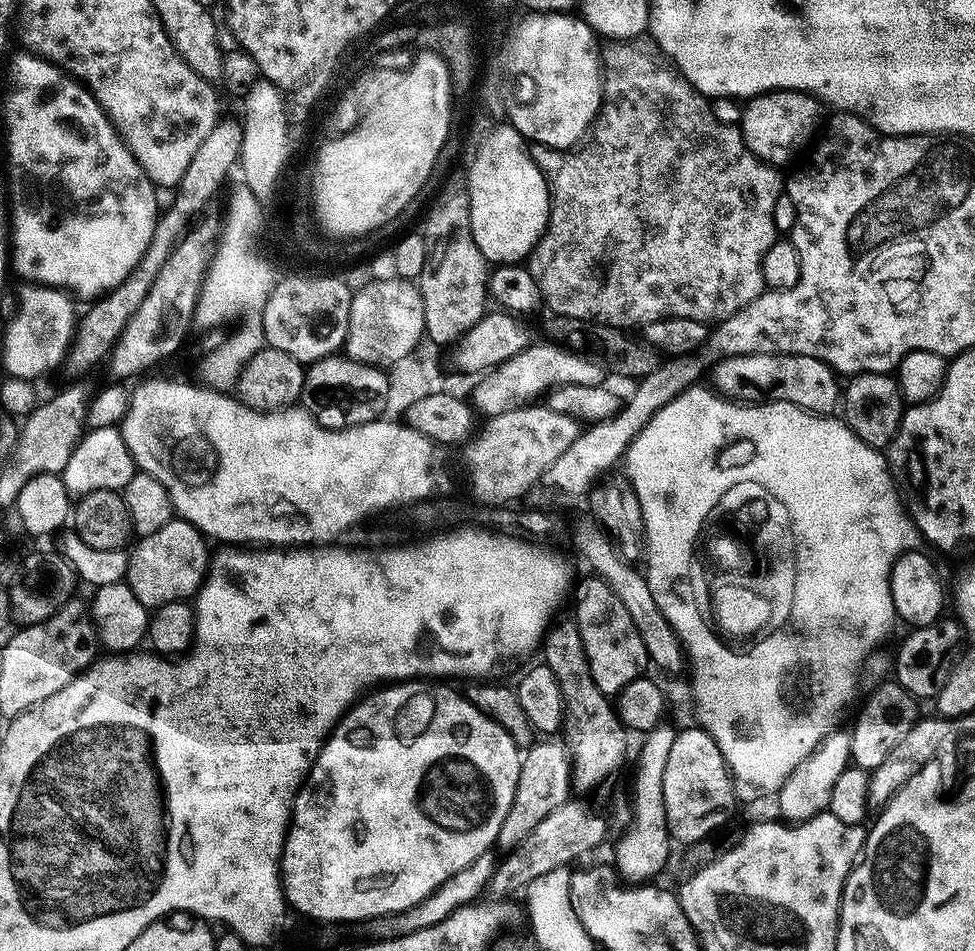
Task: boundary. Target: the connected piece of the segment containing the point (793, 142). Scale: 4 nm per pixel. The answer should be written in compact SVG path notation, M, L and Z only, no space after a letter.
M782 88L778 92L753 96L745 104L748 105L744 108L744 121L738 124L740 133L744 136L744 144L749 152L766 164L781 166L790 163L800 151L803 153L809 147L810 141L817 135L816 123L820 120L822 104L811 92Z

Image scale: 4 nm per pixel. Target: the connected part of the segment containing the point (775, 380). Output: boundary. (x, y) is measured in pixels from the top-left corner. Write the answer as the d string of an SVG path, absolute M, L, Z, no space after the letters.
M754 354L753 356L728 356L719 361L720 365L712 372L711 383L714 385L715 391L719 392L721 395L729 397L737 402L763 402L765 400L785 400L790 402L794 406L798 406L802 410L807 412L815 412L817 414L828 414L833 410L832 407L839 405L842 400L842 384L839 380L837 373L833 372L831 366L828 364L823 364L818 358L810 358L809 356L791 356L790 354Z

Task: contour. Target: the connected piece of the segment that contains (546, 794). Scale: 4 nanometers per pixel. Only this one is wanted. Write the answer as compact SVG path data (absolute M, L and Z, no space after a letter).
M544 738L541 744L533 746L529 752L523 753L520 761L520 773L518 774L518 786L514 790L514 802L510 802L510 810L506 810L506 822L502 822L502 830L498 834L496 844L504 846L506 850L517 848L525 838L550 814L550 810L558 810L570 798L570 789L572 788L572 757L569 749L563 743L560 744L556 738Z

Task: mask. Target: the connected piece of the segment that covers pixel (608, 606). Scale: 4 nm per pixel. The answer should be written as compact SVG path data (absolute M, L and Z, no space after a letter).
M588 574L577 586L574 619L578 626L578 634L582 638L582 646L586 650L590 678L594 678L594 686L598 686L598 690L602 690L604 696L619 697L621 690L630 686L630 682L645 675L650 661L646 654L646 646L642 643L642 634L638 634L634 618L630 618L626 606L622 606L622 598L618 598L618 594L605 580L601 580L595 574Z

